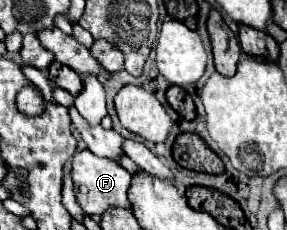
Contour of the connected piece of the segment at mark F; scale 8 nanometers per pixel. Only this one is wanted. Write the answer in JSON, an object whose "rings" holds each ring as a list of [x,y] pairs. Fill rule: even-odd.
{"rings":[[[91,150],[77,152],[73,156],[73,190],[77,204],[83,208],[85,214],[103,214],[111,208],[125,208],[131,210],[129,202],[129,186],[131,186],[131,174],[119,164],[119,162],[107,162],[107,158],[95,156]]]}

